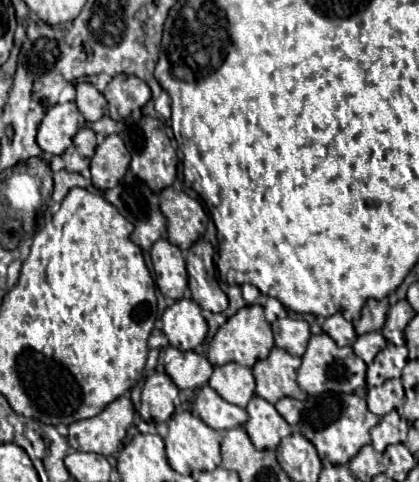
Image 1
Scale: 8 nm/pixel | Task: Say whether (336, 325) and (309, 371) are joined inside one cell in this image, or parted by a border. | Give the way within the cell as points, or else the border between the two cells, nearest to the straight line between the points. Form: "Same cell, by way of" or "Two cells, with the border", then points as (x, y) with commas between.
Two cells, with the border (324, 332), (327, 333), (330, 337), (332, 337), (332, 339), (334, 339), (336, 345), (339, 345), (340, 347), (352, 346)

